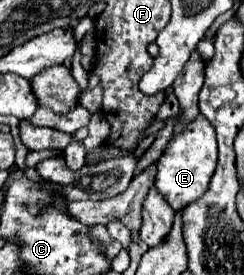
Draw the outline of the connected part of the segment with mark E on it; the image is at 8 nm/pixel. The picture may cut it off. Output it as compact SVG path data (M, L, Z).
M199 115L195 121L189 123L189 127L181 135L171 137L169 145L165 147L165 151L157 163L159 173L155 179L155 187L175 211L181 211L189 203L199 199L199 195L203 195L203 191L207 191L207 187L211 183L211 175L215 173L215 167L217 167L215 131L213 131L211 123L207 123L207 119L203 115Z

